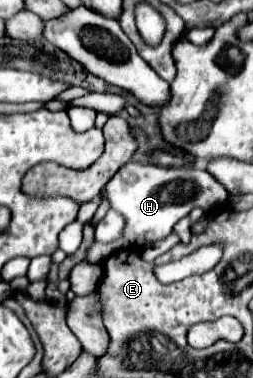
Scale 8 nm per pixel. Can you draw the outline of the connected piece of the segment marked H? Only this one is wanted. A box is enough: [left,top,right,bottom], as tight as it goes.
[86,163,228,263]

